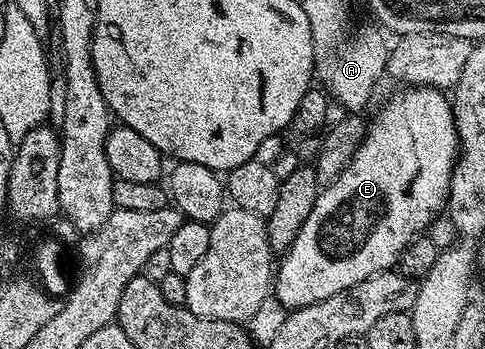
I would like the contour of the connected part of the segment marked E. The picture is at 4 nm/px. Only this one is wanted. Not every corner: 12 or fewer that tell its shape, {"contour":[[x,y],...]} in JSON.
{"contour":[[404,87],[279,258],[291,311],[389,272],[445,212],[451,100]]}

